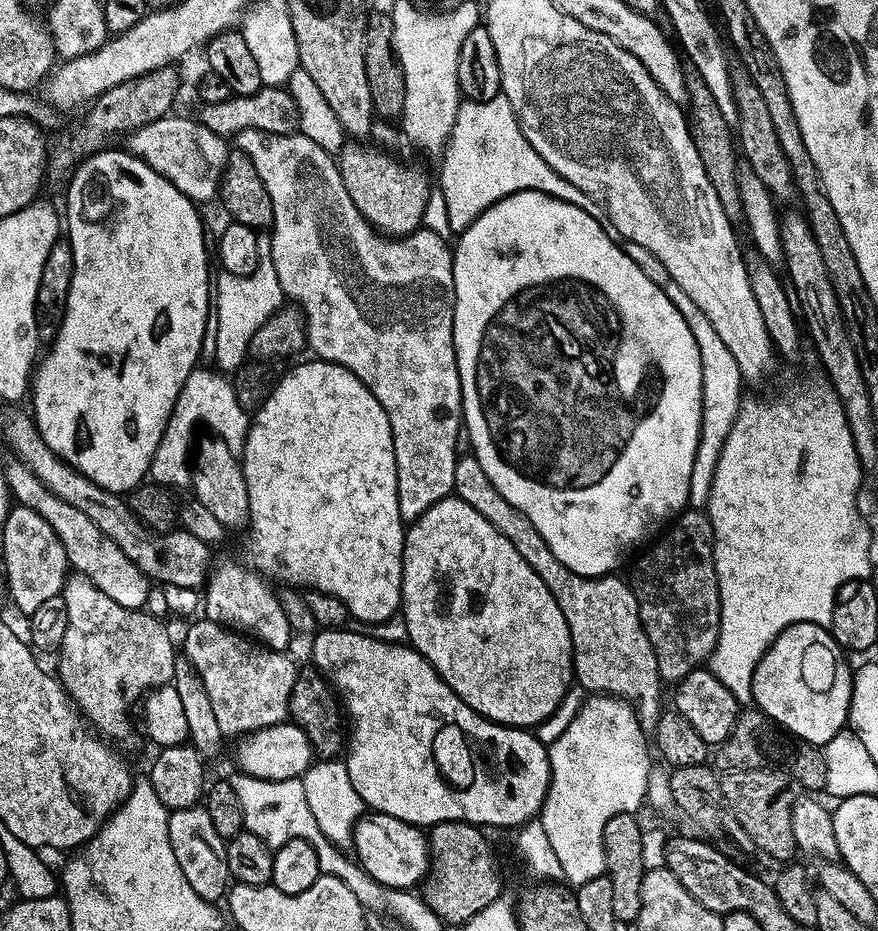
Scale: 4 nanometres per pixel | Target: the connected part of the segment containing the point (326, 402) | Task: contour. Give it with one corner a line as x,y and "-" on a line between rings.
311,358
305,364
292,368
281,375
272,389
270,398
261,408
255,409
254,419
248,430
248,439
244,441
242,463
246,490
248,491
248,524
252,528
252,548
264,560
276,567
282,581
293,586
303,586
308,590
325,592
334,598
342,598
353,621
361,620
364,626
380,626
400,608
400,587
402,586
402,566
404,565
404,533
406,522
398,510
398,474
394,458
394,438
386,410
370,394
368,387
353,372
340,364
328,360

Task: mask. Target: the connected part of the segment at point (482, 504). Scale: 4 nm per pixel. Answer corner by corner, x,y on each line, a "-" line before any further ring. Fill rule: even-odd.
471,454
461,455
455,464
454,478
455,495
464,500
468,505
473,506
478,514
482,514
488,522
499,533
506,535
510,542
514,543
514,548
518,554
526,560
534,572
546,584
558,603
563,617
566,618
567,626
570,629
572,646
572,671
577,685
581,684
588,694
603,694
605,696
617,696
619,700
626,700
636,709
641,721
655,722
660,717
662,705
660,705
660,671
658,670
658,658
654,654
653,647
650,646
650,638
646,637
645,628
641,624
641,616
638,614
637,596
633,594
631,585
616,574
606,576
590,577
574,574
568,567
563,566
558,558
554,557
554,552
550,550
545,539
542,538
534,524
530,522
520,511
510,502
503,498
494,482
486,477
486,472

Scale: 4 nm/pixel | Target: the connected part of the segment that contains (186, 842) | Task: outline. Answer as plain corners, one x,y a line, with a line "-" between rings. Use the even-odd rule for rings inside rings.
204,806
195,808
174,808
168,814
168,833
170,834
170,850
174,850
174,858
178,858
178,866
182,866
182,874
186,874
186,882
194,889
198,898
220,902
227,897
232,875
226,862
226,840
214,830
213,821

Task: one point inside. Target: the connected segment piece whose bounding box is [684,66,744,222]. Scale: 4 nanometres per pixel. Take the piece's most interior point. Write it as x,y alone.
712,134

